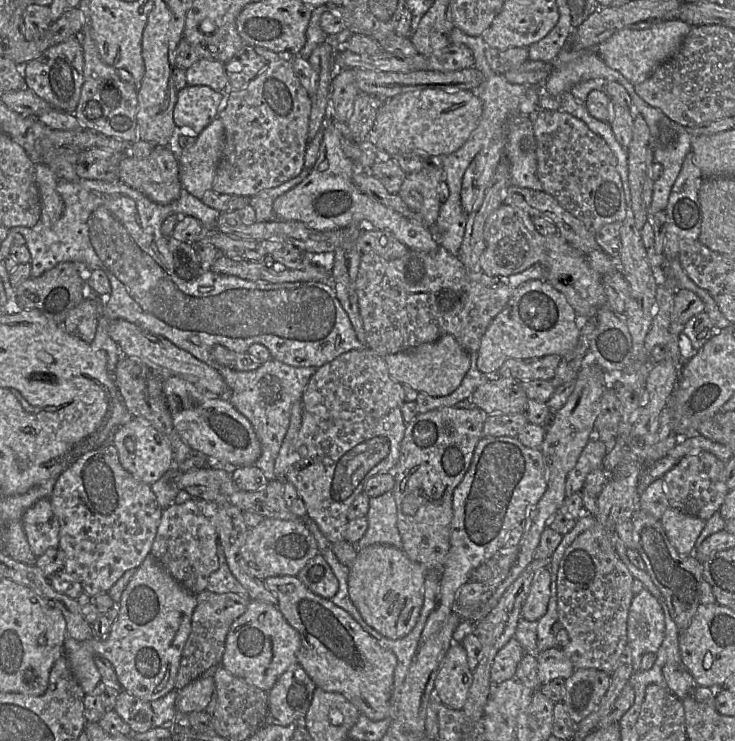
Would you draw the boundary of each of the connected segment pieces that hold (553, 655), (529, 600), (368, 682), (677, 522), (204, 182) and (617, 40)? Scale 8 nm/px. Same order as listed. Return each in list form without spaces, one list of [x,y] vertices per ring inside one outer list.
[[[550,648],[536,655],[539,682],[546,683],[555,679],[566,680],[576,671],[561,648]]]
[[[541,569],[534,577],[528,595],[521,608],[521,618],[538,621],[546,612],[550,599],[551,575],[549,569]]]
[[[273,576],[263,582],[277,597],[276,606],[279,611],[299,633],[297,662],[316,687],[342,694],[372,721],[390,717],[394,671],[397,665],[395,654],[383,648],[348,612],[336,606],[330,599],[310,591],[297,576]]]
[[[668,507],[660,521],[669,541],[681,555],[695,553],[695,544],[705,527],[705,520]]]
[[[220,119],[212,121],[198,136],[196,142],[189,149],[182,152],[179,158],[179,178],[182,187],[192,196],[201,200],[209,191],[212,191],[213,181],[224,148],[224,127]]]
[[[671,20],[653,23],[645,29],[623,29],[600,43],[596,51],[609,68],[619,72],[632,85],[636,85],[645,81],[657,66],[679,50],[691,27],[685,22]]]

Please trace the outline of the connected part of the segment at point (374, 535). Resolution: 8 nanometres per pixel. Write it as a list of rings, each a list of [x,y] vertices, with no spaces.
[[[392,491],[370,497],[366,517],[368,527],[355,545],[358,550],[374,544],[401,548],[401,536],[397,528],[397,506]]]

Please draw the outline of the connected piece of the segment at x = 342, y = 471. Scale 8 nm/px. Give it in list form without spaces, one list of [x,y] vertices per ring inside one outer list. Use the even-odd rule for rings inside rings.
[[[364,347],[364,349],[351,350],[343,353],[331,362],[317,368],[315,373],[311,376],[300,400],[303,404],[302,425],[294,443],[293,452],[288,458],[288,468],[286,470],[285,481],[288,481],[295,486],[299,496],[305,504],[307,510],[306,517],[312,519],[317,524],[320,531],[332,545],[336,542],[345,540],[345,532],[349,521],[349,507],[360,493],[364,493],[363,489],[367,481],[377,474],[388,473],[395,467],[399,460],[400,444],[406,429],[406,422],[403,419],[401,411],[403,404],[406,402],[404,387],[401,383],[391,378],[384,358],[370,348]]]

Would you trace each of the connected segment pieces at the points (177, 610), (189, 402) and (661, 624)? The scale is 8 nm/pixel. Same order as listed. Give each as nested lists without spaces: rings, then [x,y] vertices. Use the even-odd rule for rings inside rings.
[[[149,554],[123,591],[121,600],[116,605],[118,616],[109,634],[104,638],[94,637],[85,641],[66,637],[64,641],[64,655],[85,694],[92,694],[97,684],[102,681],[94,662],[96,656],[101,656],[111,663],[123,690],[143,701],[152,702],[175,689],[182,651],[191,631],[191,618],[197,604],[196,595],[181,586],[156,558]]]
[[[176,376],[164,379],[163,392],[171,414],[173,426],[182,441],[192,450],[208,457],[208,466],[253,466],[261,455],[261,445],[249,420],[226,399],[208,395],[190,382]]]
[[[646,589],[634,596],[627,620],[627,646],[631,648],[633,669],[640,670],[646,653],[659,650],[665,635],[665,617],[658,600]]]

